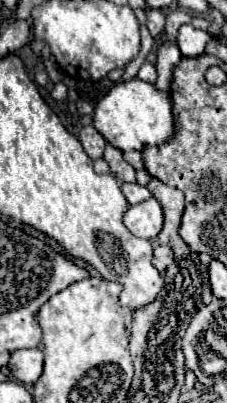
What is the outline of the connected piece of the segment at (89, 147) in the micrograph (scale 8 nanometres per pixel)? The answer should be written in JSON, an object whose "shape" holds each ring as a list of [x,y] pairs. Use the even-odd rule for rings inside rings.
{"shape":[[[87,125],[87,127],[81,129],[79,141],[81,141],[85,153],[87,153],[91,159],[103,157],[103,151],[105,151],[105,139],[95,131],[93,125]]]}

